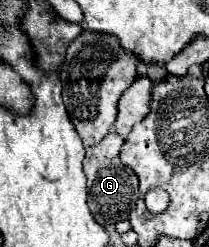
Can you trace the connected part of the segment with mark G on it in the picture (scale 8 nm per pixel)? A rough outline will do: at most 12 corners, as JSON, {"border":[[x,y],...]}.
{"border":[[110,132],[86,150],[88,206],[102,226],[128,220],[138,178]]}

